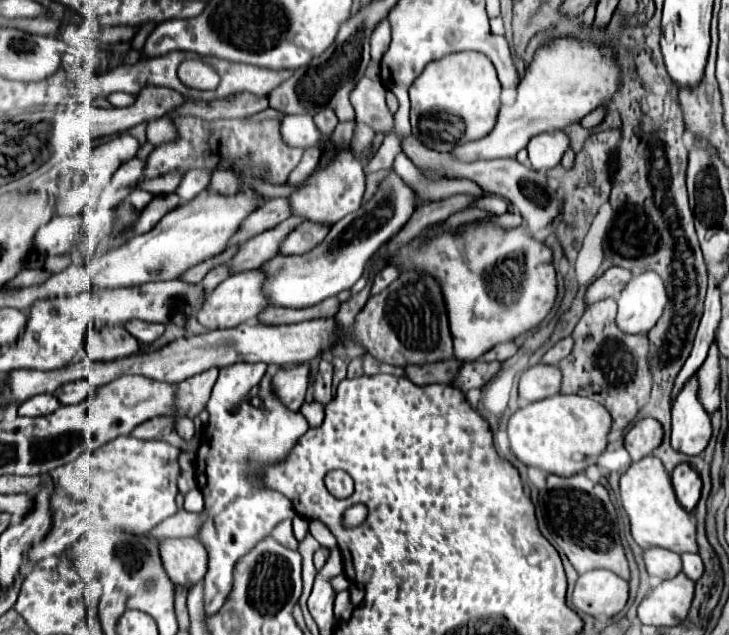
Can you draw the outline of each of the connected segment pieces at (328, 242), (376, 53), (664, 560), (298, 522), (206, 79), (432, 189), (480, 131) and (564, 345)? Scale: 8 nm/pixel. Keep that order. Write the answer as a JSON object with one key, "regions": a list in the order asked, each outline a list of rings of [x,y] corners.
{"regions":[[[[390,171],[378,191],[362,203],[362,207],[348,217],[340,219],[326,235],[326,239],[306,255],[276,255],[260,269],[266,271],[266,289],[272,301],[280,307],[310,307],[328,297],[338,295],[344,289],[350,289],[364,271],[368,259],[386,243],[392,235],[400,231],[402,225],[410,219],[416,209],[414,191],[400,179],[396,171]]],[[[386,19],[372,33],[370,45],[372,45],[372,59],[380,61],[382,55],[388,51],[388,45],[390,45],[390,25],[388,25]]],[[[662,547],[644,551],[644,561],[646,561],[648,573],[660,579],[672,579],[682,571],[680,555]]],[[[296,515],[292,520],[292,527],[296,539],[298,539],[298,541],[302,541],[309,532],[309,521],[304,519],[304,517]]],[[[186,59],[178,67],[178,77],[188,87],[200,87],[200,89],[214,89],[220,83],[220,75],[216,69],[202,59]]],[[[398,153],[394,161],[394,169],[402,175],[402,179],[422,197],[428,201],[438,201],[452,197],[456,193],[470,193],[470,195],[480,195],[480,187],[470,181],[470,179],[428,179],[424,177],[414,163],[404,159],[404,153]]],[[[478,51],[446,55],[430,63],[410,87],[412,135],[434,151],[454,151],[466,141],[486,137],[500,109],[500,81],[492,61]]],[[[566,337],[566,339],[562,339],[562,341],[558,341],[546,355],[544,355],[544,363],[548,363],[548,365],[558,365],[564,357],[568,357],[570,353],[572,353],[572,349],[574,349],[574,339],[572,337]]]]}

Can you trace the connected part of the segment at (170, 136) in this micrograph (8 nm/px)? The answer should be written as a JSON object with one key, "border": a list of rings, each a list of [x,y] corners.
{"border":[[[154,119],[148,123],[148,141],[158,147],[158,145],[164,145],[168,141],[174,141],[178,137],[178,131],[176,131],[176,125],[172,123],[172,119]]]}

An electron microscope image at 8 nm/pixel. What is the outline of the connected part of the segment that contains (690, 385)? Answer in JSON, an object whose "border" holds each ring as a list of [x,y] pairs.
{"border":[[[692,375],[672,401],[672,447],[684,455],[700,455],[710,437],[710,415],[698,399],[698,375]]]}

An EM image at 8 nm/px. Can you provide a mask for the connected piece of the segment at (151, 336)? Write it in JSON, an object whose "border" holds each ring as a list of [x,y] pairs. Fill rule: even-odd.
{"border":[[[138,319],[128,321],[124,325],[124,329],[132,337],[142,341],[142,343],[152,343],[152,341],[156,341],[164,333],[164,325],[160,325],[160,323],[146,323],[146,321],[138,321]]]}

